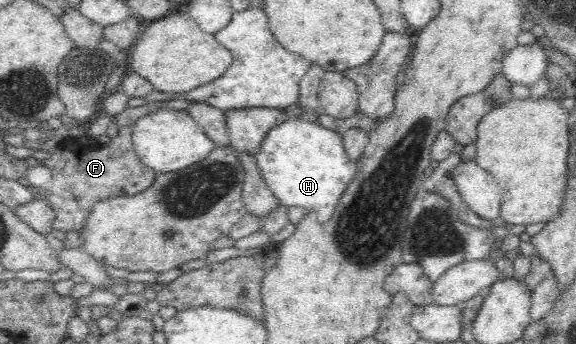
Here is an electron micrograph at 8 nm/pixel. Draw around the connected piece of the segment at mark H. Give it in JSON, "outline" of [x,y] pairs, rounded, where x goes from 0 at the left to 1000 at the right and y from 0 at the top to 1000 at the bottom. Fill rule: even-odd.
{"outline":[[[500,337],[500,346],[476,363],[464,384],[443,456],[458,529],[484,593],[497,605],[524,608],[531,622],[543,616],[557,651],[576,640],[590,573],[595,573],[620,497],[620,477],[604,459],[597,436],[595,392],[564,372],[554,355],[528,352],[510,337]]]}

